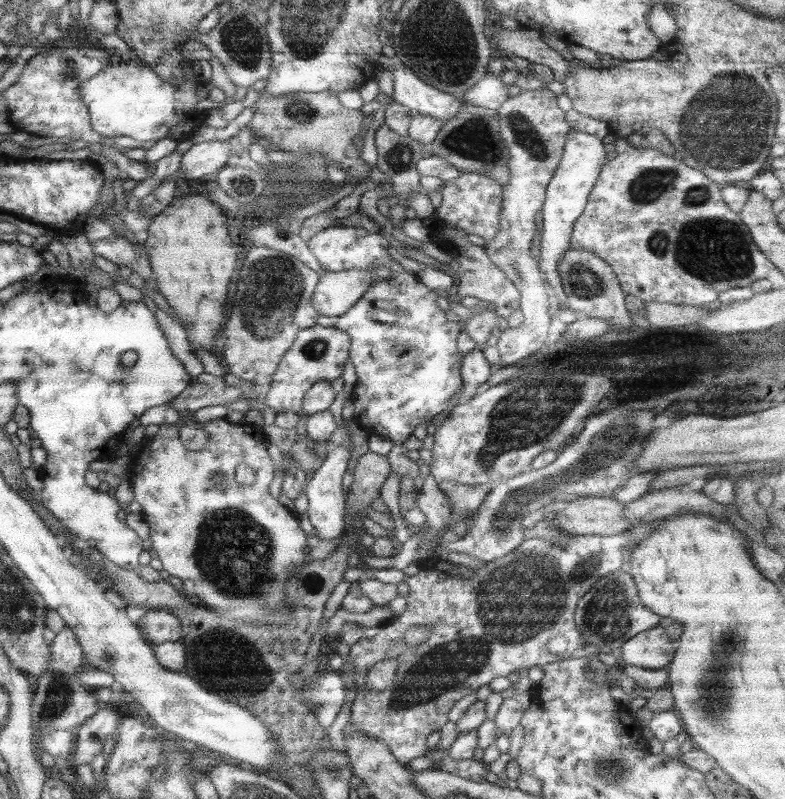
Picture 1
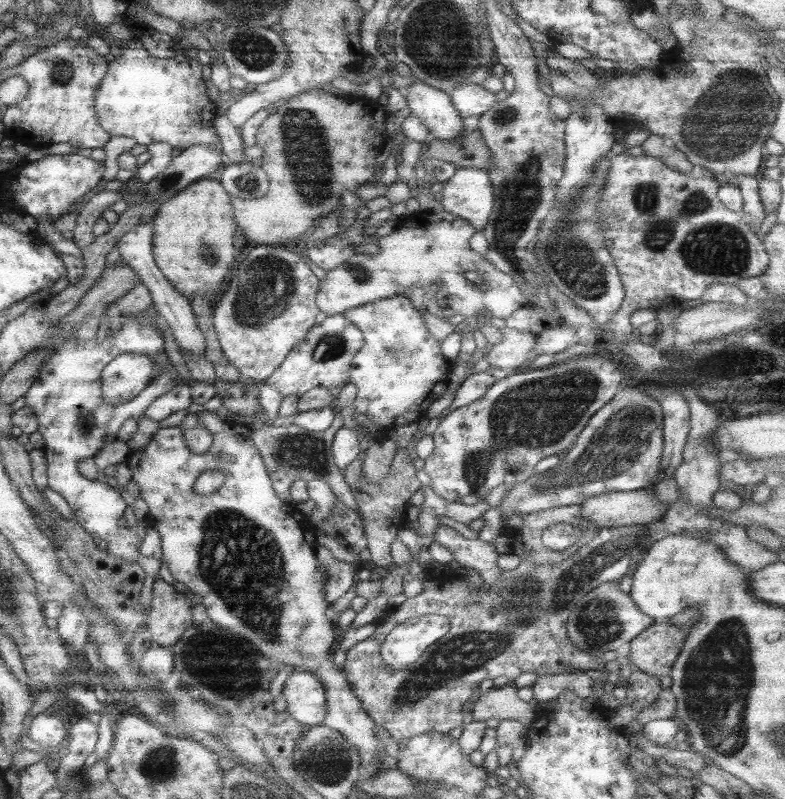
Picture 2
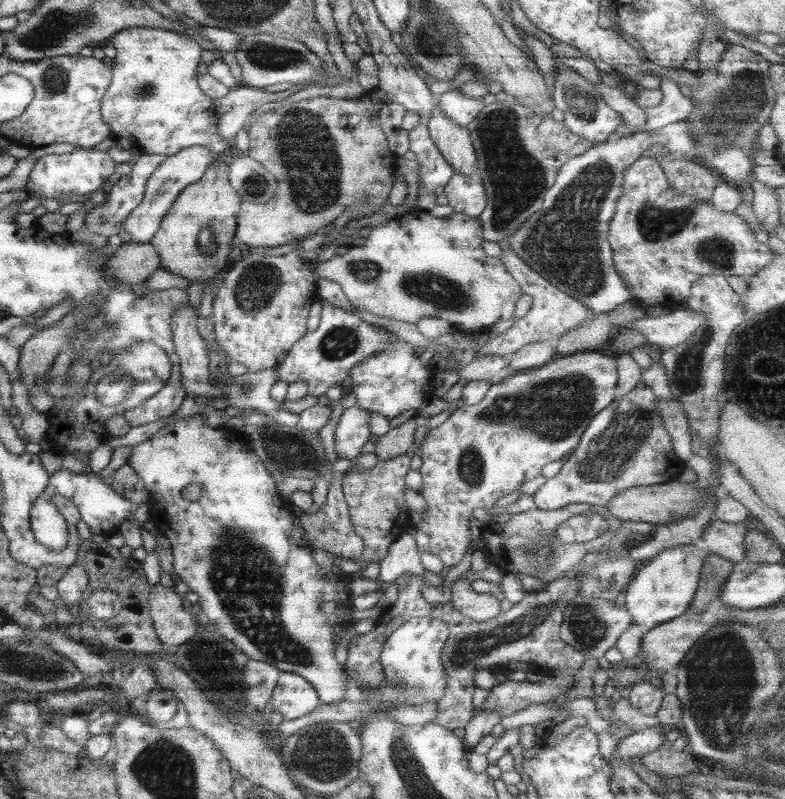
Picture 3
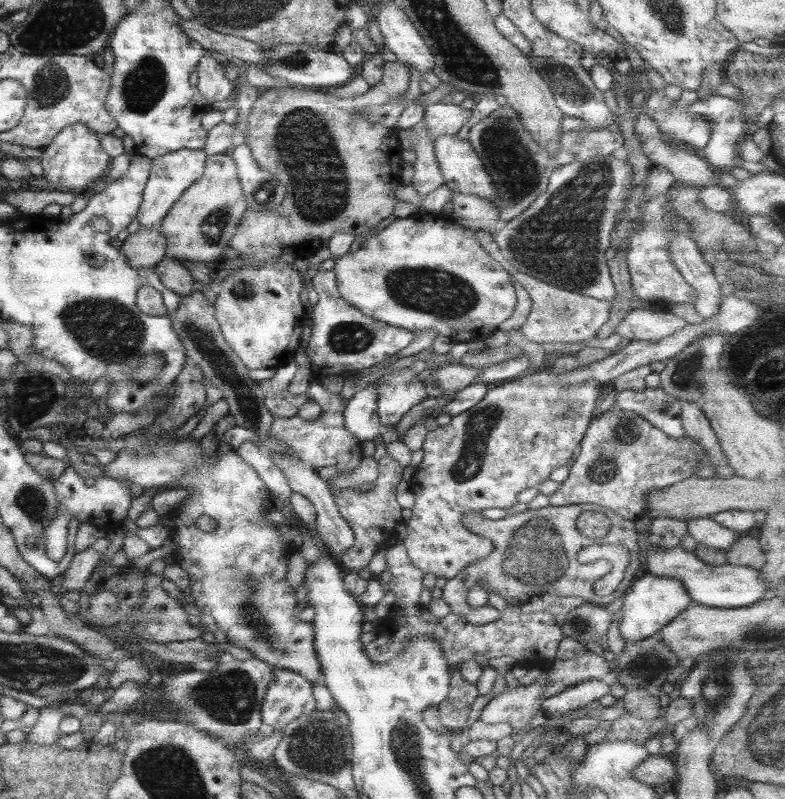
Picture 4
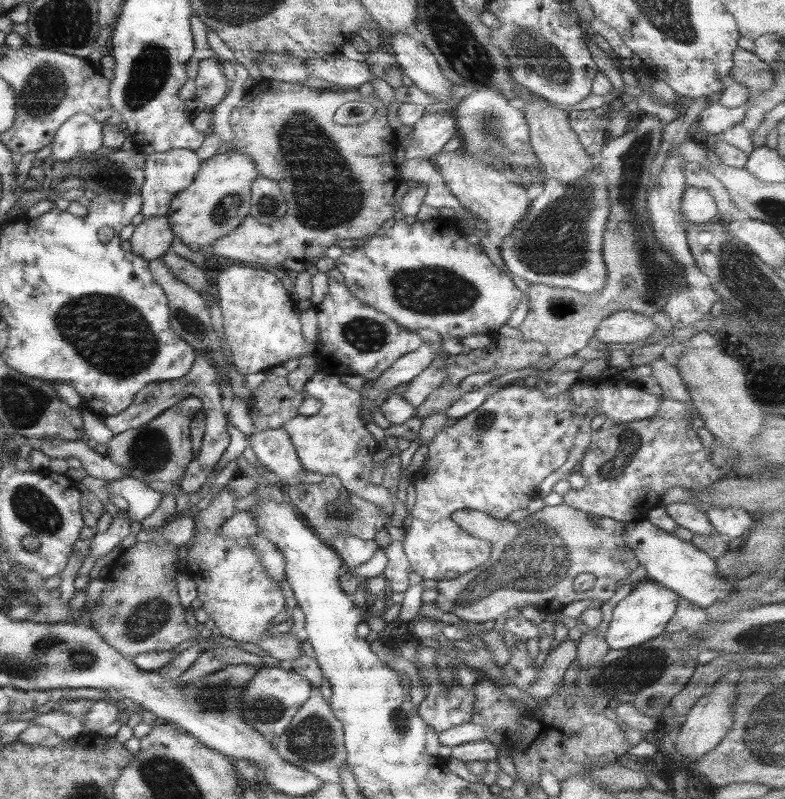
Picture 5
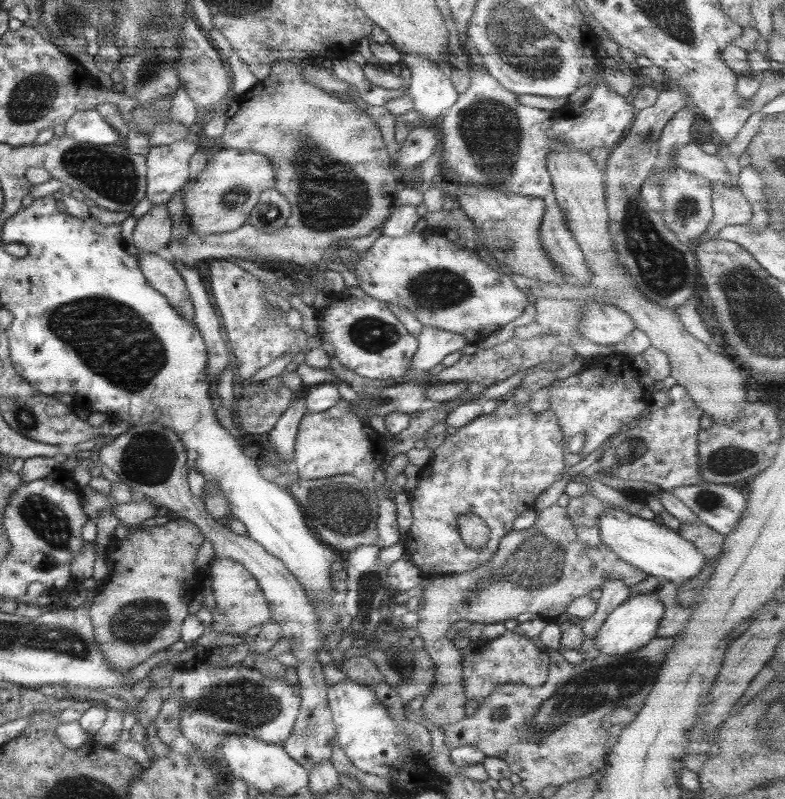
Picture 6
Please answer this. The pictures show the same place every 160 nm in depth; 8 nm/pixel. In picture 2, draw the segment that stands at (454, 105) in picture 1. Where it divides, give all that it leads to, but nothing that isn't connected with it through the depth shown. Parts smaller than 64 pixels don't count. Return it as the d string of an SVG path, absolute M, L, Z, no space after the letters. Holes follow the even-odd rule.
M417 80L399 89L410 113L427 129L429 138L445 142L462 133L462 118L456 113L448 94Z

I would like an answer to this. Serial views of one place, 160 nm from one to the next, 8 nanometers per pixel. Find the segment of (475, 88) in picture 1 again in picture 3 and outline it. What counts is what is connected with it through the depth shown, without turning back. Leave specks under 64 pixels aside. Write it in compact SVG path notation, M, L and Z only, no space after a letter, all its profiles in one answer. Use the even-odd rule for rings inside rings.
M458 89L443 92L436 96L440 113L457 126L465 127L469 124L479 109L484 105L479 98L463 96Z

